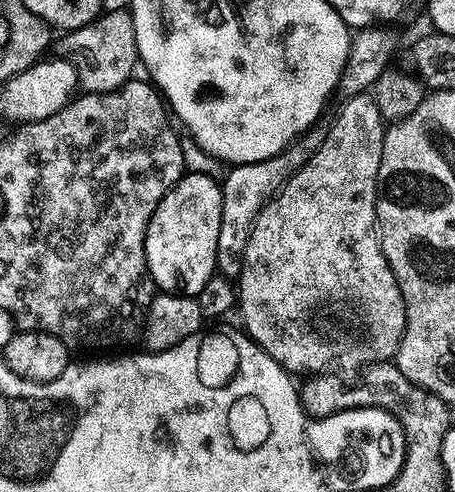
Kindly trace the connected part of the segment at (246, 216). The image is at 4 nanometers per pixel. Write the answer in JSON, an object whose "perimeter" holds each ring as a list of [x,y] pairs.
{"perimeter":[[[313,126],[299,140],[288,145],[274,158],[253,164],[237,164],[227,169],[220,190],[224,201],[222,202],[222,222],[218,234],[218,250],[216,251],[216,266],[221,273],[235,273],[239,269],[244,247],[252,232],[252,223],[258,218],[264,205],[284,187],[286,181],[295,172],[302,170],[306,161],[319,150],[320,143],[324,140],[324,134],[323,127]]]}

